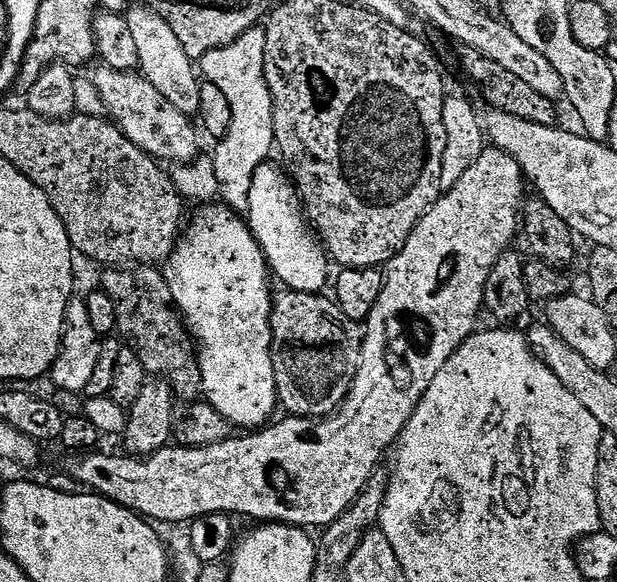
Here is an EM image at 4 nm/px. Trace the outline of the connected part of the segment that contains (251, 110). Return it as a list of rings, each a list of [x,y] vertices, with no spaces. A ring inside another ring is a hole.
[[[256,25],[253,26],[252,29],[246,30],[246,32],[244,32],[242,35],[237,37],[236,40],[232,41],[229,45],[224,45],[219,49],[212,49],[207,53],[207,55],[199,59],[199,71],[200,74],[202,75],[202,78],[206,81],[215,84],[215,87],[217,87],[219,91],[223,92],[223,95],[226,96],[227,98],[228,106],[229,108],[231,108],[231,123],[228,124],[227,135],[225,135],[223,138],[220,138],[216,142],[217,147],[215,151],[212,150],[211,156],[215,165],[215,176],[217,178],[220,200],[224,204],[228,205],[230,209],[232,209],[234,212],[237,213],[243,213],[248,210],[251,178],[253,178],[253,175],[255,171],[258,169],[258,167],[264,164],[270,158],[268,157],[269,151],[271,153],[275,145],[273,139],[273,97],[270,95],[269,85],[265,81],[265,53],[266,53],[265,31],[264,28],[261,28],[260,26]]]

